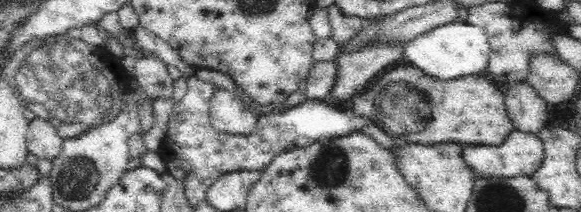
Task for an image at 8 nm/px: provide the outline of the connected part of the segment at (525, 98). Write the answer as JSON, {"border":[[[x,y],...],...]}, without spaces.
{"border":[[[526,81],[511,85],[504,94],[506,116],[514,131],[536,134],[546,127],[546,102]]]}

